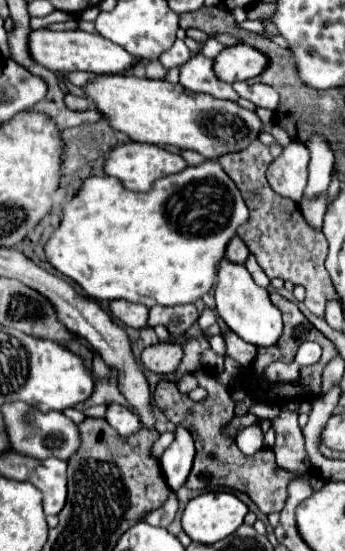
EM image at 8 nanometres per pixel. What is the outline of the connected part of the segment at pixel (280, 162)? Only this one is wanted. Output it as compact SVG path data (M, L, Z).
M291 142L269 164L267 180L279 196L285 196L295 204L299 204L303 190L307 186L307 166L309 166L309 148Z

